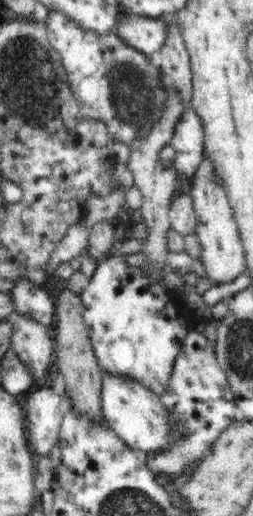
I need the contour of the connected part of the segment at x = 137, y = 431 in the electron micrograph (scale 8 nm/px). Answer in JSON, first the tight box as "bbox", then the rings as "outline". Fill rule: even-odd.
{"bbox":[101,372,173,456],"outline":[[[102,372],[101,398],[103,417],[109,428],[130,448],[146,456],[168,450],[173,442],[173,430],[169,422],[169,410],[161,402],[161,396],[144,388],[138,381]]]}

